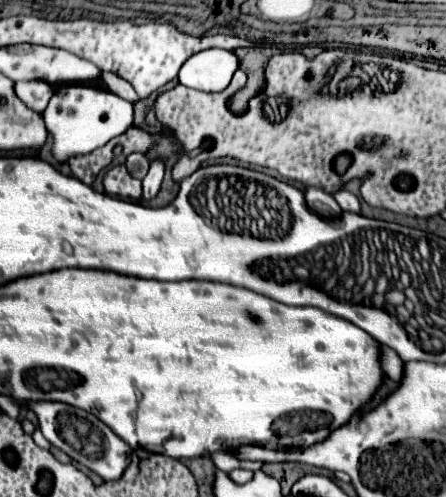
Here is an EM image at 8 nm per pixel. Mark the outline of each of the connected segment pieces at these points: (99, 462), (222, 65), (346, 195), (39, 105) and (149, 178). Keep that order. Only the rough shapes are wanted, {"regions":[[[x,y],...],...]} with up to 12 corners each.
{"regions":[[[14,401],[44,437],[104,481],[132,449],[92,413],[60,401]],[[204,49],[182,65],[180,85],[198,91],[228,87],[238,57]],[[338,191],[334,199],[342,211],[360,213],[360,201],[350,191]],[[18,81],[22,103],[42,113],[54,95],[44,81]],[[164,159],[150,163],[142,199],[152,199],[164,177]]]}

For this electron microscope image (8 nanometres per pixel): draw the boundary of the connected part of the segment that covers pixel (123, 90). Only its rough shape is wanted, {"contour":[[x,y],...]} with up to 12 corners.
{"contour":[[102,73],[102,81],[112,93],[130,103],[140,97],[122,77]]}

